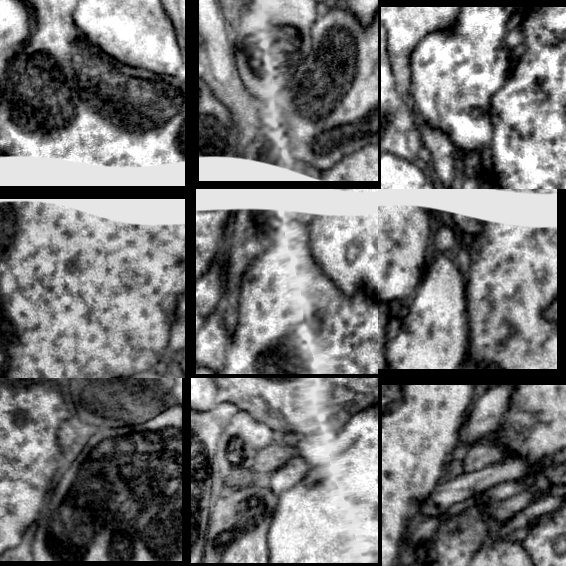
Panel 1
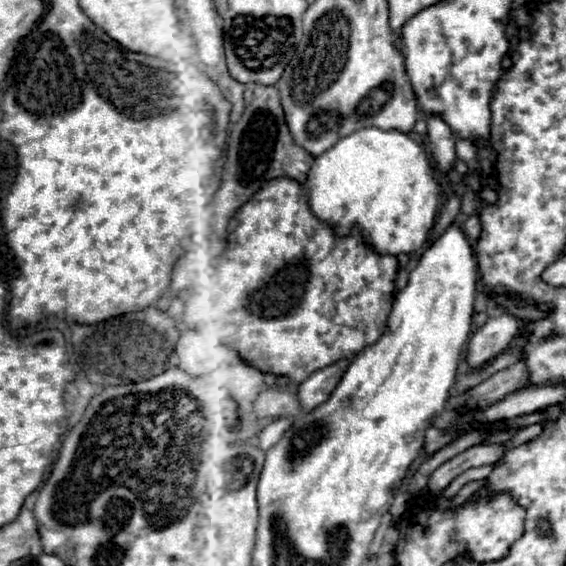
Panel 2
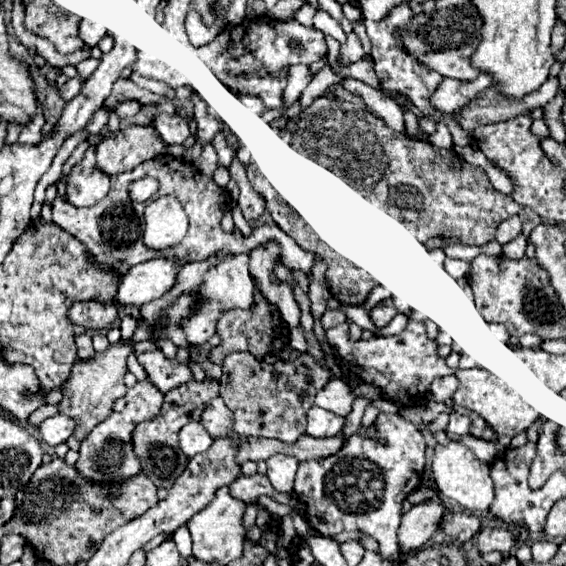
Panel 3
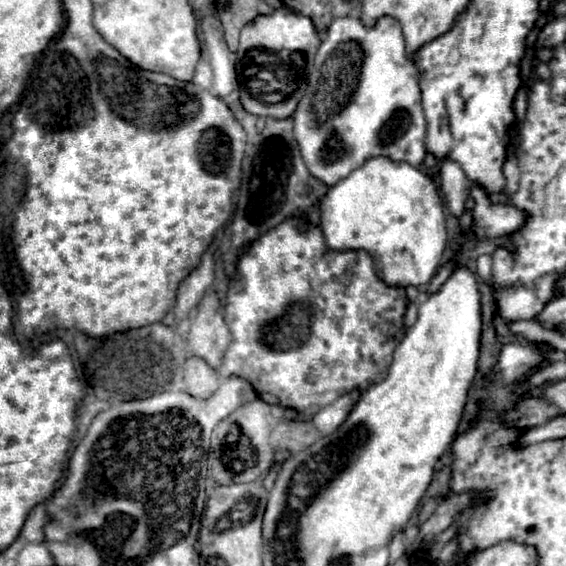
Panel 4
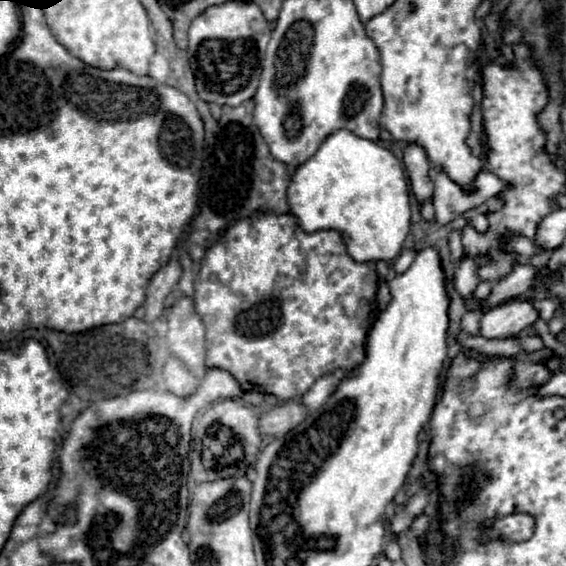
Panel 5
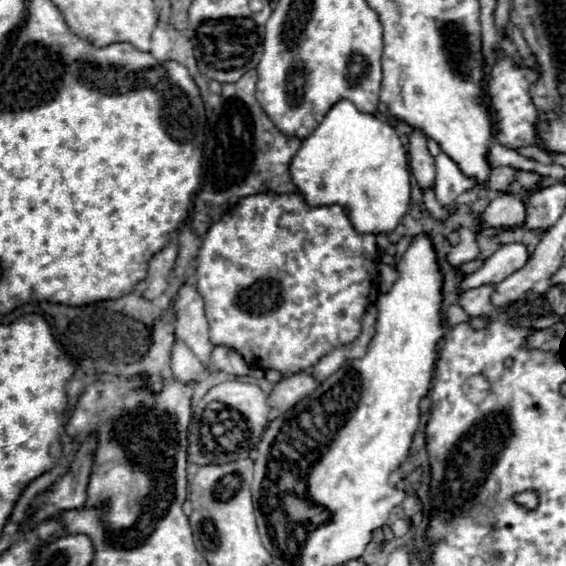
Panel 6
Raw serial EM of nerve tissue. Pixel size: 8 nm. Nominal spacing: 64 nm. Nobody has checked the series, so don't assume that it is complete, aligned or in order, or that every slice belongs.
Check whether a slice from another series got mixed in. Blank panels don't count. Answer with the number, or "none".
3

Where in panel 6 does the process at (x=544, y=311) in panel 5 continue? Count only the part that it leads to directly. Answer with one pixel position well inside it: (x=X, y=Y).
(x=565, y=276)

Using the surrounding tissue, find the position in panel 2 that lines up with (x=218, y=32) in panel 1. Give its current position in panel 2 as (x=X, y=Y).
(x=207, y=12)

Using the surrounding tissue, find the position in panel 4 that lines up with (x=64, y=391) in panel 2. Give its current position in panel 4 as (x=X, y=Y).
(x=70, y=407)

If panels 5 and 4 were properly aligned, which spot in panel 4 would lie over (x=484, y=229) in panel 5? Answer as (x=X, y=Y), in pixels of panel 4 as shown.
(x=517, y=259)

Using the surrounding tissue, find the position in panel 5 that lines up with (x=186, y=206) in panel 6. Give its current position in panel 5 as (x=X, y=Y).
(x=185, y=229)

